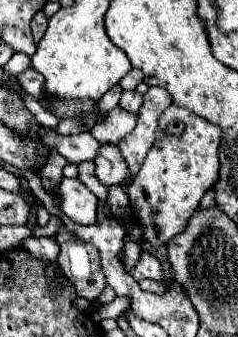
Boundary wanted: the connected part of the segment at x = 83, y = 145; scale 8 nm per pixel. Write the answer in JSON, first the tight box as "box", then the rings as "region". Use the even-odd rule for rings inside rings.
{"box":[38,125,98,163],"region":[[[38,125],[38,135],[46,147],[54,147],[68,163],[82,163],[92,161],[98,153],[98,141],[90,133],[76,133],[76,135],[60,135],[56,129],[46,129]]]}

